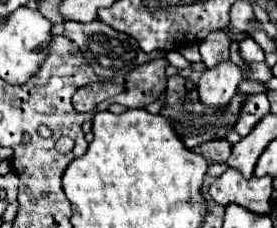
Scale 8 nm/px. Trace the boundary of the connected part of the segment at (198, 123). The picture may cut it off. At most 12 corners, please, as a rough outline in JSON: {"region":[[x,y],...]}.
{"region":[[182,75],[168,77],[162,113],[188,149],[224,137],[244,95],[226,109],[186,101]]}

